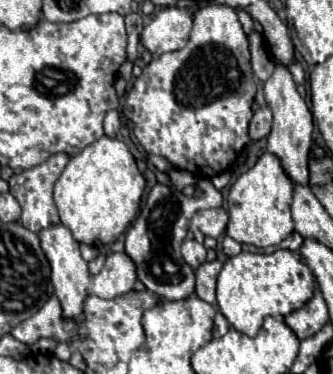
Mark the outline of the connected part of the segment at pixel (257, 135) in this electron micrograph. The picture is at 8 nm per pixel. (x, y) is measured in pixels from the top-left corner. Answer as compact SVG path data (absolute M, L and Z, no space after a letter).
M259 107L253 113L253 119L249 121L249 139L251 139L251 143L267 137L269 131L271 131L271 111L269 111L269 107Z

